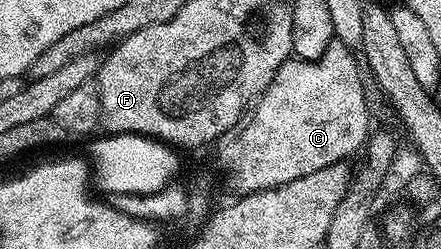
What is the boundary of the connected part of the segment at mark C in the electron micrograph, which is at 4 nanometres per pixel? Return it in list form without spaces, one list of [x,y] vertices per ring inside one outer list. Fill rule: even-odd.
[[[336,40],[318,62],[303,62],[296,56],[288,58],[251,109],[215,143],[217,166],[225,173],[230,188],[237,190],[238,195],[254,194],[291,184],[291,180],[299,180],[299,176],[311,176],[311,172],[319,172],[319,168],[352,159],[352,154],[364,147],[371,133],[369,102],[365,99],[360,69],[358,55]]]

